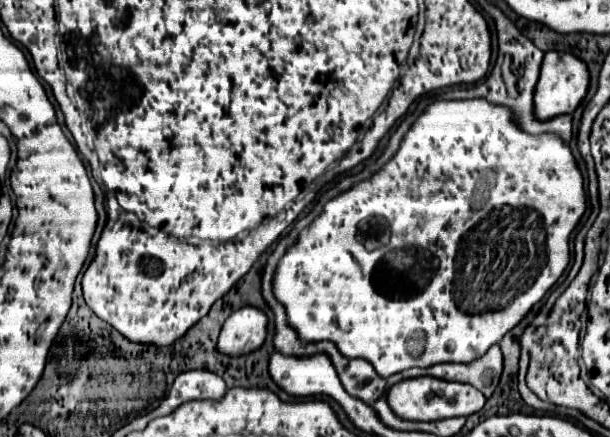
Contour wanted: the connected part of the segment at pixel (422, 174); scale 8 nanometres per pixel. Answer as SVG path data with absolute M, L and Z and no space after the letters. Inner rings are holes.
M445 100L425 108L411 130L405 134L397 154L369 180L353 186L325 204L323 214L299 234L295 246L287 250L275 272L275 296L287 308L289 324L299 332L303 340L333 340L347 358L369 360L379 376L403 372L419 366L427 368L439 362L471 362L497 344L521 318L537 304L545 292L559 280L569 264L569 234L577 226L585 212L583 178L577 170L575 158L569 146L555 134L527 136L511 122L511 110L489 104L485 100ZM359 232L369 232L369 250L359 242Z

